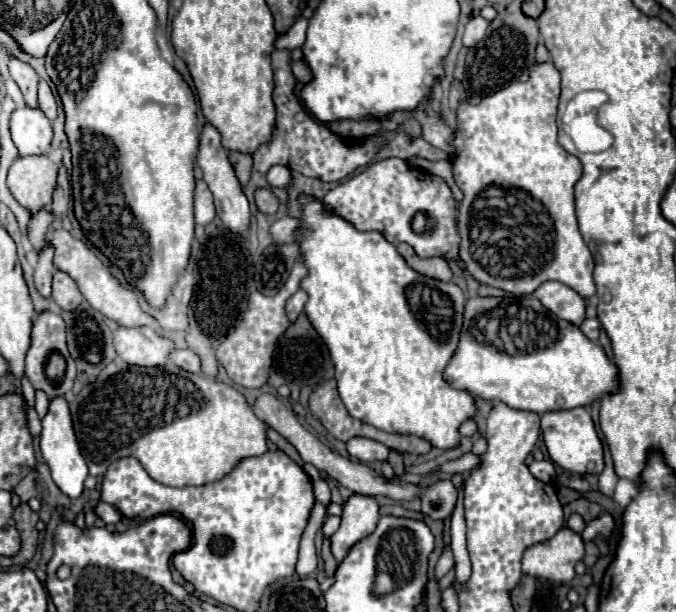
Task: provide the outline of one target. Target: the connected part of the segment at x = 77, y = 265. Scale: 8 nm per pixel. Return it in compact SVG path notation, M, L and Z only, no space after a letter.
M54 228L50 232L50 240L48 240L48 246L54 248L54 258L52 258L52 264L56 270L62 270L66 274L70 274L74 278L74 282L78 284L82 296L88 300L88 304L102 312L106 318L114 320L116 324L120 326L126 326L126 328L134 328L134 326L154 326L156 320L148 314L144 314L138 306L138 298L134 296L132 290L128 288L122 288L118 284L118 280L108 272L108 268L102 266L102 262L94 256L94 252L80 240L76 240L70 232L66 232L64 228Z

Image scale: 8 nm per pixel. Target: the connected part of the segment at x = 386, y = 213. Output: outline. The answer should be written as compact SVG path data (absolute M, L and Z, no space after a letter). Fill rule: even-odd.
M388 158L388 160L382 160L382 162L370 164L366 170L362 170L360 174L356 174L354 178L350 178L348 182L332 188L324 196L324 204L330 206L344 220L352 222L358 230L378 230L392 244L408 242L416 250L416 254L420 258L432 258L432 256L442 256L446 260L448 258L458 258L458 246L460 246L460 236L458 236L458 228L456 228L458 202L454 200L448 184L442 178L430 176L430 174L426 174L426 172L422 172L422 170L406 164L400 158ZM420 210L426 216L426 220L430 222L430 228L424 230L422 234L418 234L418 232L412 230L412 218Z

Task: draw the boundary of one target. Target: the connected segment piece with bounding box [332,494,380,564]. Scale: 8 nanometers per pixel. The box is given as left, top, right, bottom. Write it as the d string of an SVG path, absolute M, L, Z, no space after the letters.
M354 494L348 498L342 512L342 524L332 536L332 554L338 564L346 558L348 550L360 542L360 538L366 538L376 530L378 518L378 502L372 496Z

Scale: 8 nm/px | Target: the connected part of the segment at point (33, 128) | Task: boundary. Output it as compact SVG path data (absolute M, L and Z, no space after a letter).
M30 106L14 110L10 120L10 132L20 156L44 154L52 142L50 120L44 116L42 110L34 110Z

